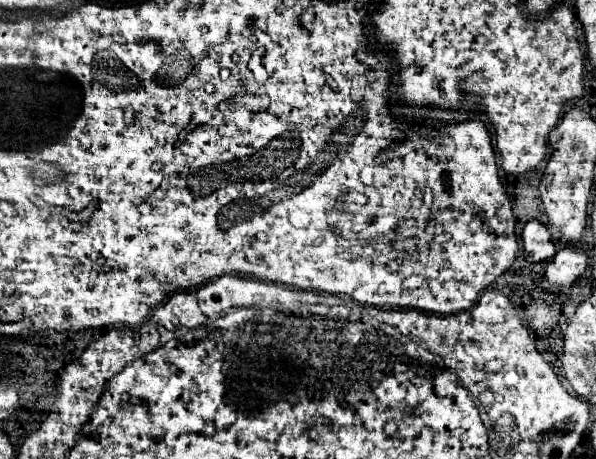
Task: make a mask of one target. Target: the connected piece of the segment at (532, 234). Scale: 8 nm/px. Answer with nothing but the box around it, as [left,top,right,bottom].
[522,220,556,262]

